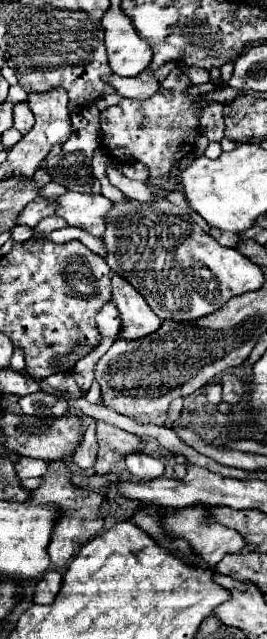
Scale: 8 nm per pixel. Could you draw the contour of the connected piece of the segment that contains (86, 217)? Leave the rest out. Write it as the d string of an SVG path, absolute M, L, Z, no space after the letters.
M67 192L63 196L55 196L59 202L57 216L65 218L69 226L77 226L97 238L105 232L105 216L113 208L113 202L105 196L95 194L79 194Z

